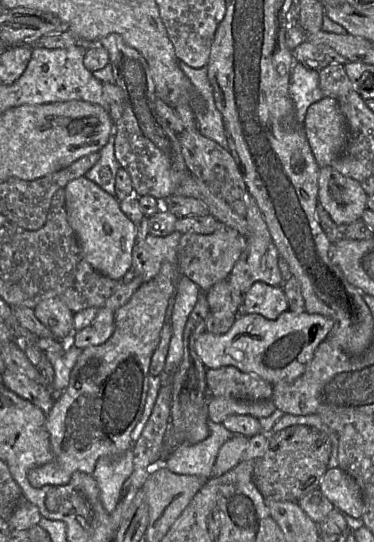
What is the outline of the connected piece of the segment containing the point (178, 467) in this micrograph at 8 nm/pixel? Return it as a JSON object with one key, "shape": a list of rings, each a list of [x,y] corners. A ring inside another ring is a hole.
{"shape":[[[208,419],[208,428],[209,428],[209,436],[201,442],[195,444],[182,444],[178,446],[169,456],[166,457],[165,466],[171,472],[181,475],[196,475],[202,478],[210,478],[212,467],[216,460],[217,454],[221,446],[229,439],[234,437],[235,435],[242,435],[242,434],[235,434],[229,431],[226,427],[223,426],[222,423],[215,423],[212,420]]]}

